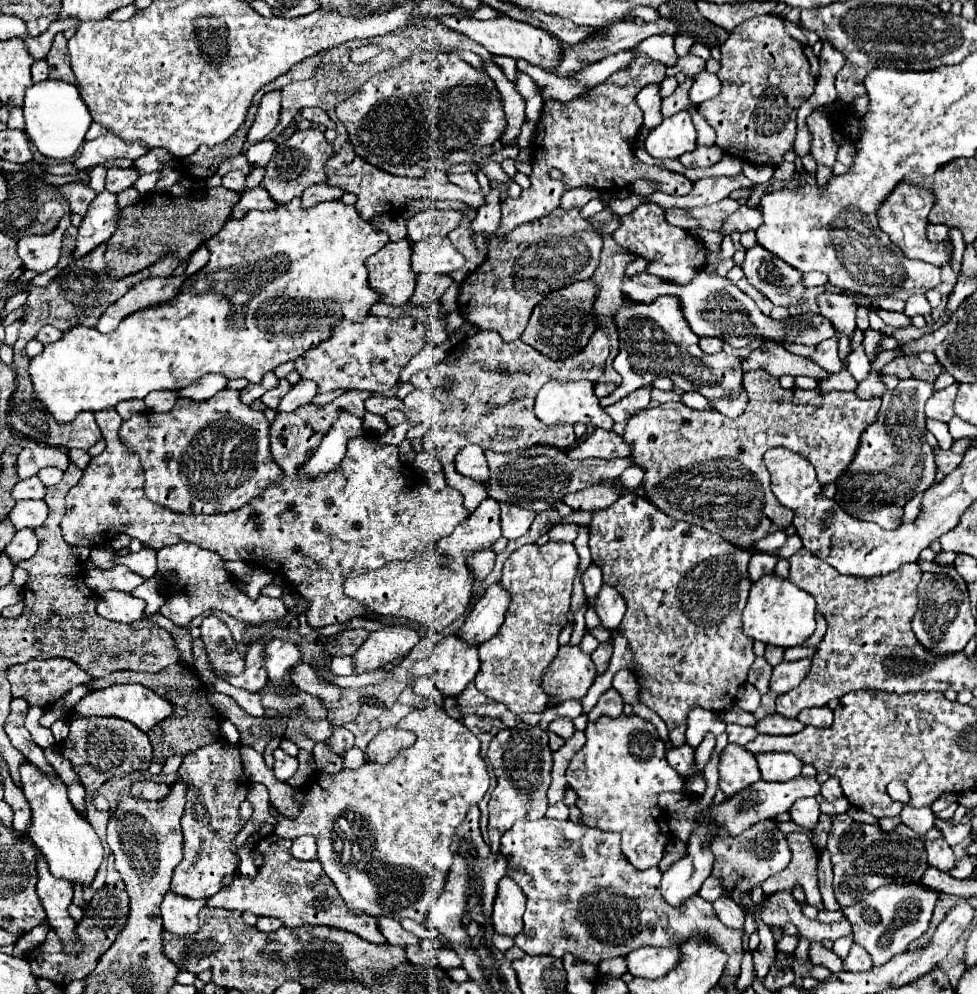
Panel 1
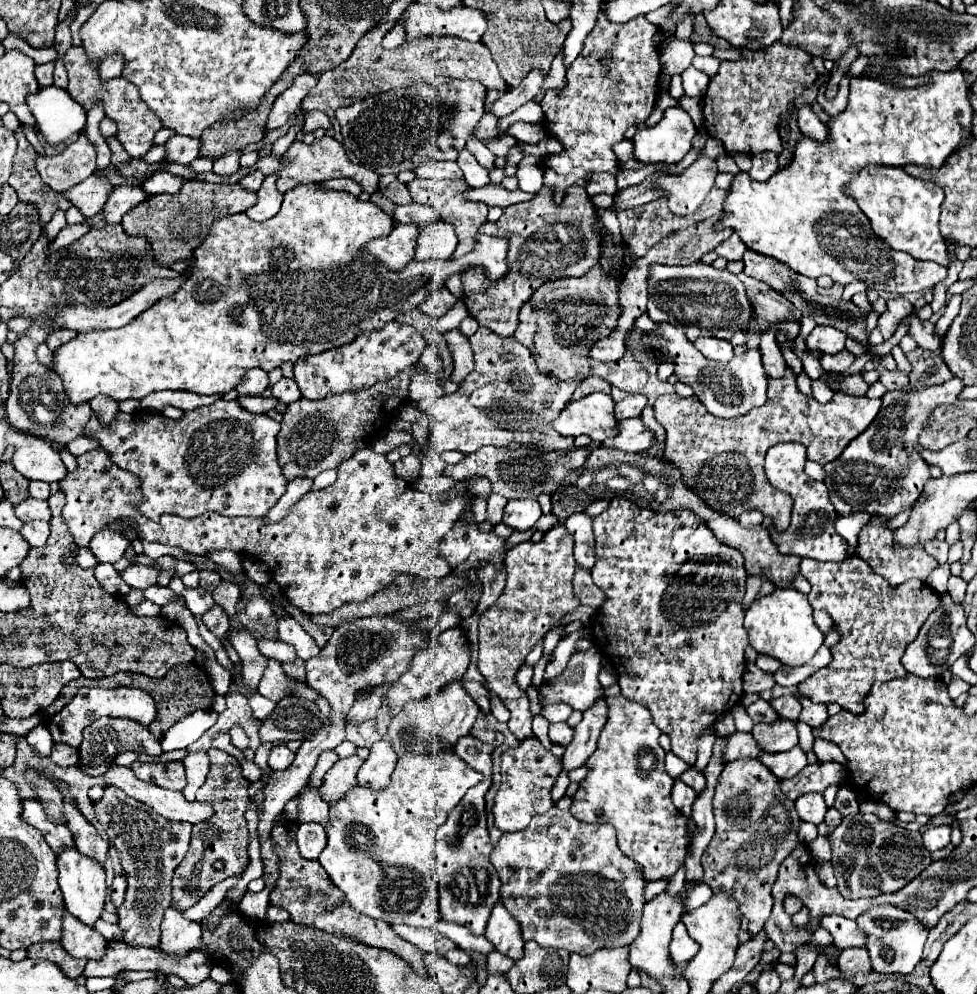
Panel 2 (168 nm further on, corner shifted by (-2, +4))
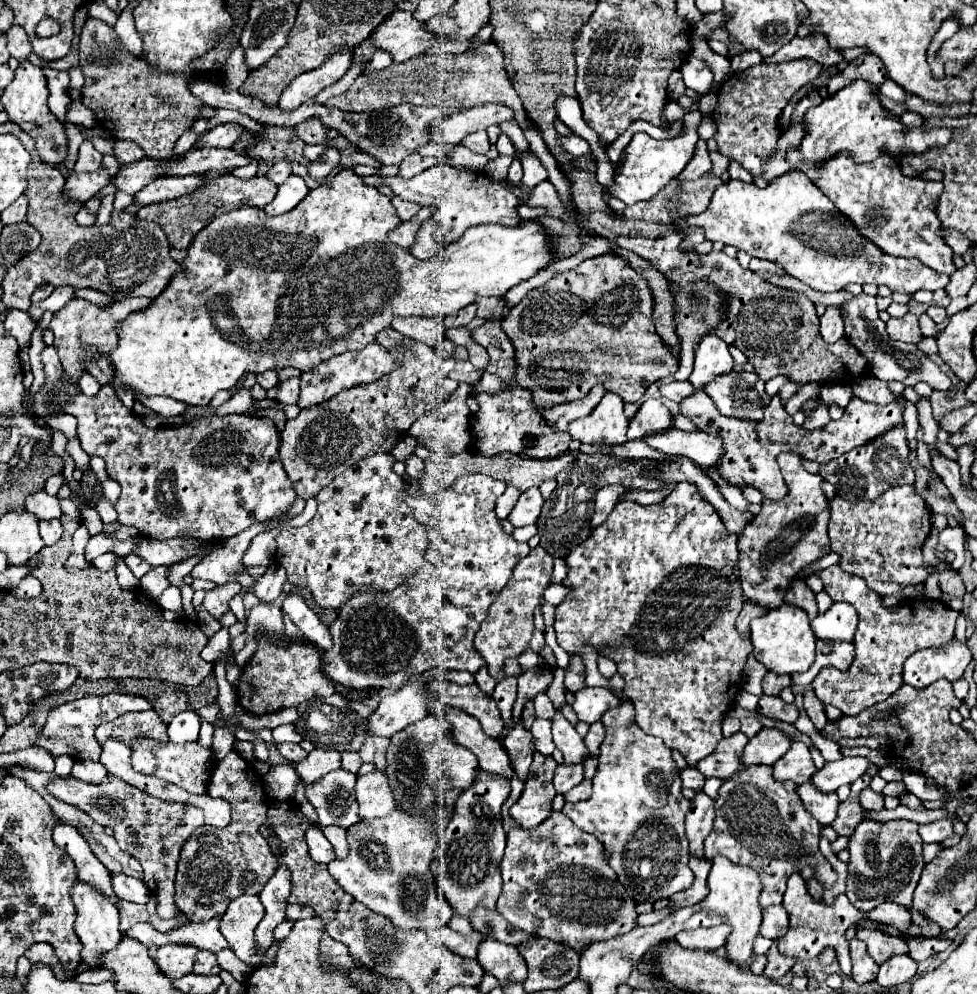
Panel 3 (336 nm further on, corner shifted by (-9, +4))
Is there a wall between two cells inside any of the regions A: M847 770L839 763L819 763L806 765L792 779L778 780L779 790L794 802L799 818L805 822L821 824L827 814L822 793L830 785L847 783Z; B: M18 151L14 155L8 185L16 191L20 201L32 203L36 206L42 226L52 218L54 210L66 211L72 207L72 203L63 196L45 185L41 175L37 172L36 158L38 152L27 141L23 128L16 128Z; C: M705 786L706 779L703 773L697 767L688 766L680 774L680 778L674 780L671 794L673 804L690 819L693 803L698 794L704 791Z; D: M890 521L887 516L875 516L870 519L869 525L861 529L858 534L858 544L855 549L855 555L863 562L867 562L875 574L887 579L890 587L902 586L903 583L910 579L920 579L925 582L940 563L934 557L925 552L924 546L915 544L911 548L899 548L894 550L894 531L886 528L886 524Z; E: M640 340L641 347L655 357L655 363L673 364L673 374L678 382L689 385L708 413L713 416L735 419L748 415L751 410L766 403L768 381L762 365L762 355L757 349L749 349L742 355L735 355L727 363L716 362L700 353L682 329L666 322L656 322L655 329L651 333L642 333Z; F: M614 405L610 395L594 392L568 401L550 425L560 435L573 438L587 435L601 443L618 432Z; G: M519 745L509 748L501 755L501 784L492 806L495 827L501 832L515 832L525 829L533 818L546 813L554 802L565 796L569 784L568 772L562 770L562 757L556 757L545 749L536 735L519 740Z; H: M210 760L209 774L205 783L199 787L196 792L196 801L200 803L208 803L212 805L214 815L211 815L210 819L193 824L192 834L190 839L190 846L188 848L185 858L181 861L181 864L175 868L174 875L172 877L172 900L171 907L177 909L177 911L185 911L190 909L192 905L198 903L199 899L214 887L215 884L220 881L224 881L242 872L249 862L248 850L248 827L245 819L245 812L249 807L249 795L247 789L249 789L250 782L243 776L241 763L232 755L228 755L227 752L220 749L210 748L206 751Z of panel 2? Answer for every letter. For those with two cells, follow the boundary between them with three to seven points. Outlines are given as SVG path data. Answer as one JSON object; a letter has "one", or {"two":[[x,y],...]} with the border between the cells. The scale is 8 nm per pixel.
{"A":{"two":[[821,793],[806,792],[793,801]]},"B":"one","C":{"two":[[680,777],[689,785],[698,793]]},"D":"one","E":"one","F":"one","G":{"two":[[562,770],[556,776],[549,791],[549,796],[553,802]]},"H":"one"}

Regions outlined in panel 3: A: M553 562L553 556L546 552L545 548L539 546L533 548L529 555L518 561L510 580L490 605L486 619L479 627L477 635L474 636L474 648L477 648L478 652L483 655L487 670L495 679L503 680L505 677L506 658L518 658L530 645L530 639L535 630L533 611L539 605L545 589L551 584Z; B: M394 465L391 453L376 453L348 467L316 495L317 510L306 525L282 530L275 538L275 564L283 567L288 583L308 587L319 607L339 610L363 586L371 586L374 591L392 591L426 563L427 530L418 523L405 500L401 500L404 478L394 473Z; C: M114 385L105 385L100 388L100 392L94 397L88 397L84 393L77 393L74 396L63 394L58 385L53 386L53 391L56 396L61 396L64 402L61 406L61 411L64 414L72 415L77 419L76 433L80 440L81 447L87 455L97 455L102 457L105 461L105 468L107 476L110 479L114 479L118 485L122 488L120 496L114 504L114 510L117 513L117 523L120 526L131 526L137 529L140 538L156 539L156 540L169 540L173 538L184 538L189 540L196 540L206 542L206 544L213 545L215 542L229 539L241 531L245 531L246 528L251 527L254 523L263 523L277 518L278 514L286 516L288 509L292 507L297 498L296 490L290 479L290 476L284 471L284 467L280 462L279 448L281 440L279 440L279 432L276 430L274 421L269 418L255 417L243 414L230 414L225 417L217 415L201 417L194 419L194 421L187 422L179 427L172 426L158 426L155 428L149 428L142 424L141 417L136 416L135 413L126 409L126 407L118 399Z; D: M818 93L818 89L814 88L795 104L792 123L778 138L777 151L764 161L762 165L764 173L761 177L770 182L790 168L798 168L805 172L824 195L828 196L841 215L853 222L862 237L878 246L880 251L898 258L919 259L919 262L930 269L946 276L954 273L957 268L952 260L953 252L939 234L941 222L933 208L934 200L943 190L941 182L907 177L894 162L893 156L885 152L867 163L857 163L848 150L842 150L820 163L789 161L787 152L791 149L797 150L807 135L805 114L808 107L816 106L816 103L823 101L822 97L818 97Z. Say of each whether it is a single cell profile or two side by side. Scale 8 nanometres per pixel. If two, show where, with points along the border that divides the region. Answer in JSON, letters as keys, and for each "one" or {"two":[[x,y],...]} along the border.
{"A":"one","B":"one","C":"one","D":"one"}

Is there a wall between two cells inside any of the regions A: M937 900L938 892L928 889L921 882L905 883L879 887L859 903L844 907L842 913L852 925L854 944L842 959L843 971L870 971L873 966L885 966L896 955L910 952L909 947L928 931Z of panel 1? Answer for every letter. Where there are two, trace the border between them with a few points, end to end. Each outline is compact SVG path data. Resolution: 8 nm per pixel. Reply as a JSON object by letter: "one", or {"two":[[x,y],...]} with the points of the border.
{"A":{"two":[[854,944],[858,944],[868,954],[873,965]]}}

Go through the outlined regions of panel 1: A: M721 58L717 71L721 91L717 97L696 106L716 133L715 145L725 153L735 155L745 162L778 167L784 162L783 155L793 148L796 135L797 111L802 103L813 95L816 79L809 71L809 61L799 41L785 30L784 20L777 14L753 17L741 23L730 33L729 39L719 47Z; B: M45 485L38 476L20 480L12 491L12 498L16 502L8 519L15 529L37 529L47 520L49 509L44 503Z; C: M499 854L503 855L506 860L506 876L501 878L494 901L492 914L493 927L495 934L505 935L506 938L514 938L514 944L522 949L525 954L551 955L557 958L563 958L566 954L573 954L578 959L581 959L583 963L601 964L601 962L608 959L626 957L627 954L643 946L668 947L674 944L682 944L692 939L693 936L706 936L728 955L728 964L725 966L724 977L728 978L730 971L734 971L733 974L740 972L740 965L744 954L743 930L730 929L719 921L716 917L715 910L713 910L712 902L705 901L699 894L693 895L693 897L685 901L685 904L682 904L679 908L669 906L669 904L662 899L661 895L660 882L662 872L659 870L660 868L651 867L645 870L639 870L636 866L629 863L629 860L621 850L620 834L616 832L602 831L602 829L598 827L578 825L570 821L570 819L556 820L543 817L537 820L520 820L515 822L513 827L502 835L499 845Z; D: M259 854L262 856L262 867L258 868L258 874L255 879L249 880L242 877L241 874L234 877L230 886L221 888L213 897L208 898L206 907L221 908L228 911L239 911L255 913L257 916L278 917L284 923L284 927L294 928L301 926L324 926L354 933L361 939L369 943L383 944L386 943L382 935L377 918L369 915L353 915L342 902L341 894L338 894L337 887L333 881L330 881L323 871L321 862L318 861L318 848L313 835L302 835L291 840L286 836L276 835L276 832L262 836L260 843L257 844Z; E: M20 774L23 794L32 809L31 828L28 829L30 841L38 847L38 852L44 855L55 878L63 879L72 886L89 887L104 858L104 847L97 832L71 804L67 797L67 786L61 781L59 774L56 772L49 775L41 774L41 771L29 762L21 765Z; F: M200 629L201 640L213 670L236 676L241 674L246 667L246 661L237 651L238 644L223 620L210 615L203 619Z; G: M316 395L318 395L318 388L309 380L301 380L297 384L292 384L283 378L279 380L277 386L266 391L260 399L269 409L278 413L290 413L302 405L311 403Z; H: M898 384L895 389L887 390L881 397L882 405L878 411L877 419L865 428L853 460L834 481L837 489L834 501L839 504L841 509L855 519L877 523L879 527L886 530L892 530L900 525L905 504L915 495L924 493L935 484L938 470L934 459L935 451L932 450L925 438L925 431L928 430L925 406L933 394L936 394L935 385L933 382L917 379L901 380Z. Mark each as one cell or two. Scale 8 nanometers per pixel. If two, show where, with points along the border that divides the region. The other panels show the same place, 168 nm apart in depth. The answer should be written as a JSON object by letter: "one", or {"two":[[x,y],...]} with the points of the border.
{"A":"one","B":{"two":[[43,500],[21,499],[16,502]]},"C":{"two":[[506,876],[517,885],[525,897],[525,907],[521,918],[523,925],[515,938]]},"D":{"two":[[292,840],[290,846],[292,854],[301,860],[317,860]]},"E":"one","F":"one","G":{"two":[[294,384],[278,402],[275,409]]},"H":"one"}

